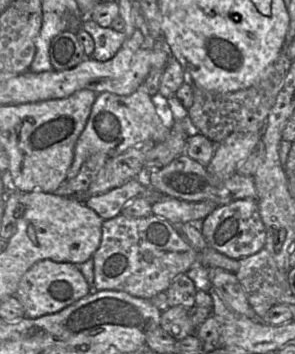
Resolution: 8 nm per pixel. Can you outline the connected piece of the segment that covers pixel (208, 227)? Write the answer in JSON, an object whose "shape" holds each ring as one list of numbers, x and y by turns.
{"shape":[[253,198,237,199,218,206,204,219,200,232,209,247,233,259,257,253,264,247,266,239,266,229]]}

